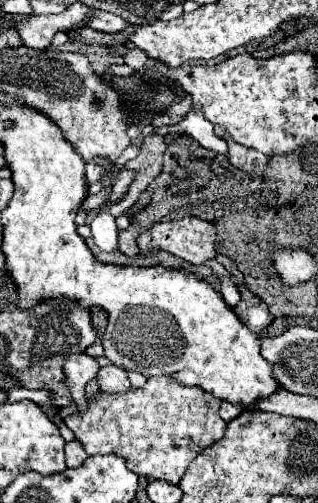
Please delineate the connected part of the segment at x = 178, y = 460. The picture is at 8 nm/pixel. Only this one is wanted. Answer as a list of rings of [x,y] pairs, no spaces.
[[[161,375],[161,377],[149,377],[143,387],[131,389],[123,395],[97,393],[95,401],[89,401],[89,409],[85,413],[67,417],[65,423],[75,433],[75,439],[83,443],[89,455],[115,453],[115,455],[121,455],[127,463],[127,469],[131,469],[137,475],[145,475],[149,479],[165,479],[169,483],[179,483],[179,479],[185,473],[185,467],[195,459],[195,455],[223,437],[227,423],[219,417],[221,403],[223,401],[203,391],[201,387],[185,387],[169,375]]]

